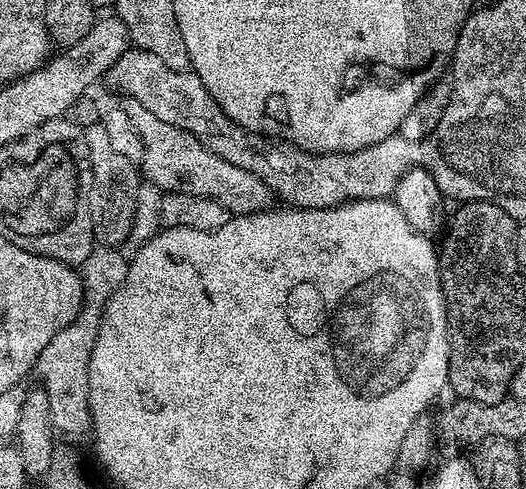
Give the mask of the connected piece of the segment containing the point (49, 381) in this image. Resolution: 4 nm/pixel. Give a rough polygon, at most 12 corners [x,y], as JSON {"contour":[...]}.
{"contour":[[117,248],[79,265],[79,314],[35,365],[54,429],[85,432],[89,359],[105,303],[127,278]]}

